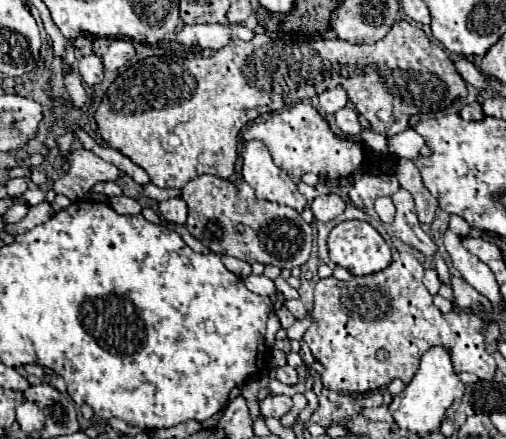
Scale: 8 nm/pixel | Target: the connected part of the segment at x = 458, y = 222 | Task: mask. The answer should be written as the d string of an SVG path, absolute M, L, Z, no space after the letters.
M451 215L449 229L451 229L451 231L455 231L459 237L467 237L467 235L469 235L469 231L471 231L471 227L467 225L467 221L465 221L463 217L459 217L459 215Z

